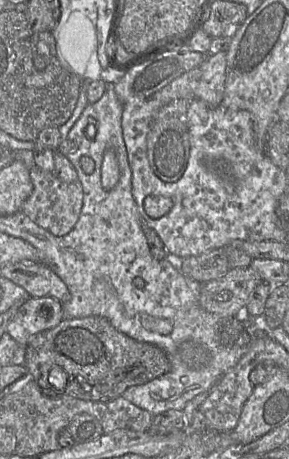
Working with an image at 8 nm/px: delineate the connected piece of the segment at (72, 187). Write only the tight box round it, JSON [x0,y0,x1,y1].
[22,165,83,236]

